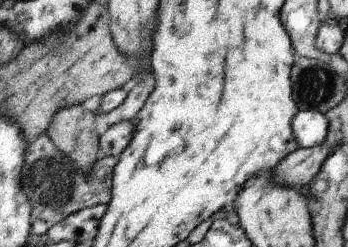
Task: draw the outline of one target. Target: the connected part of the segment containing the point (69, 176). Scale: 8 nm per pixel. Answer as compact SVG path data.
M46 133L39 135L25 149L23 163L23 166L27 164L27 175L23 175L23 193L31 195L29 203L33 208L33 219L41 219L49 225L55 225L83 208L108 205L113 197L113 175L118 161L118 157L100 155L91 173L83 175L74 167L71 158L55 147L50 136Z

